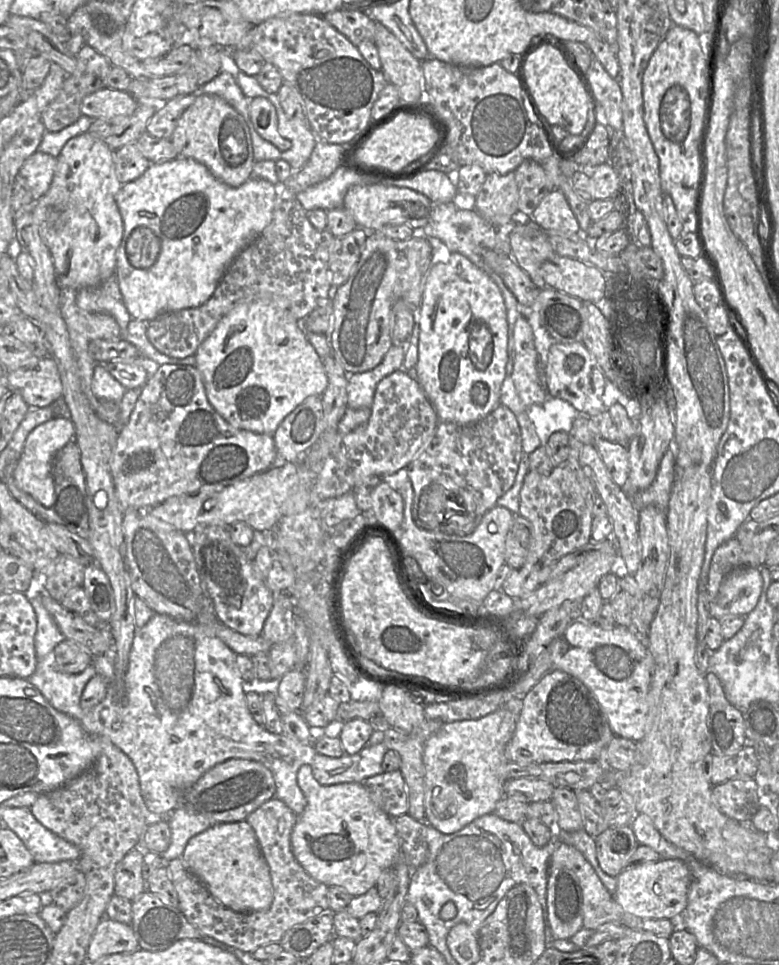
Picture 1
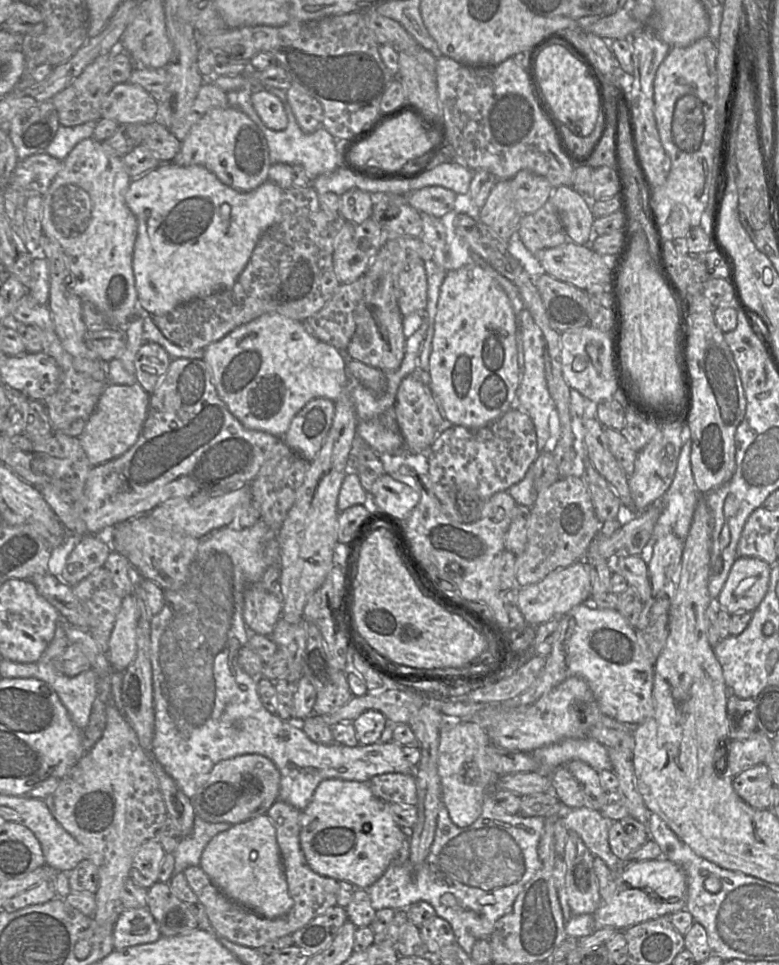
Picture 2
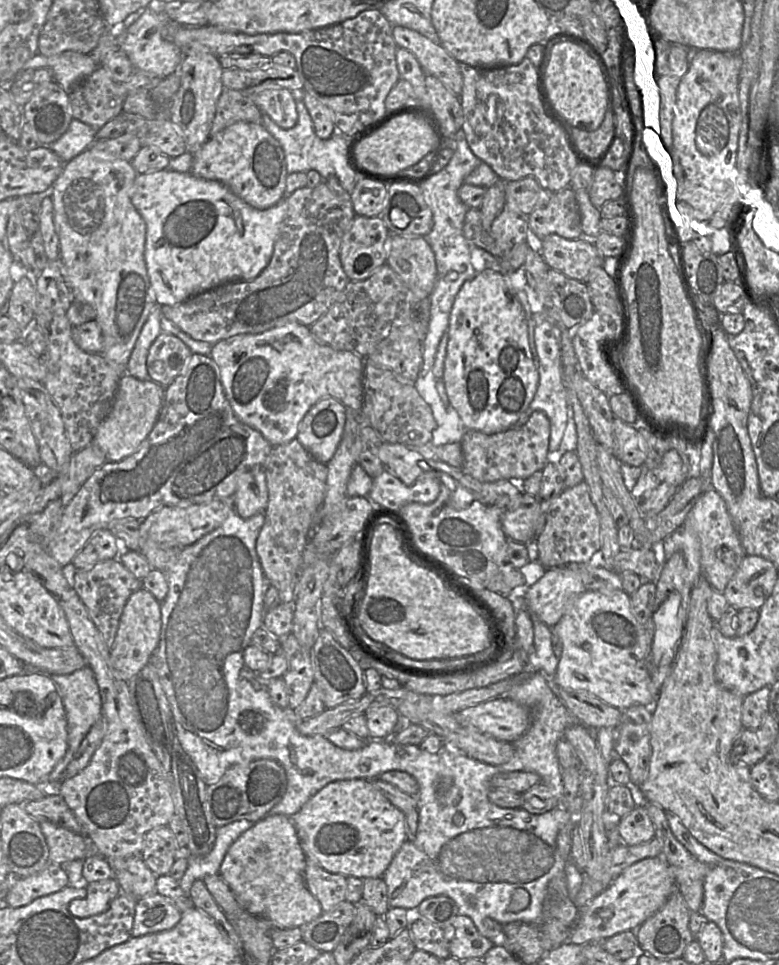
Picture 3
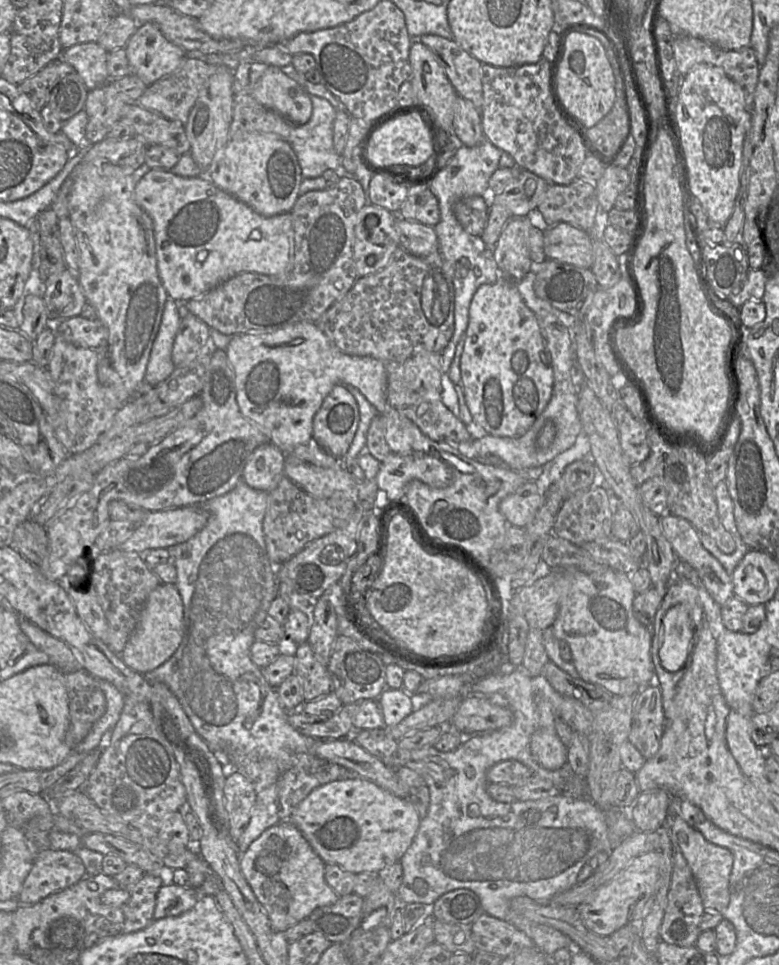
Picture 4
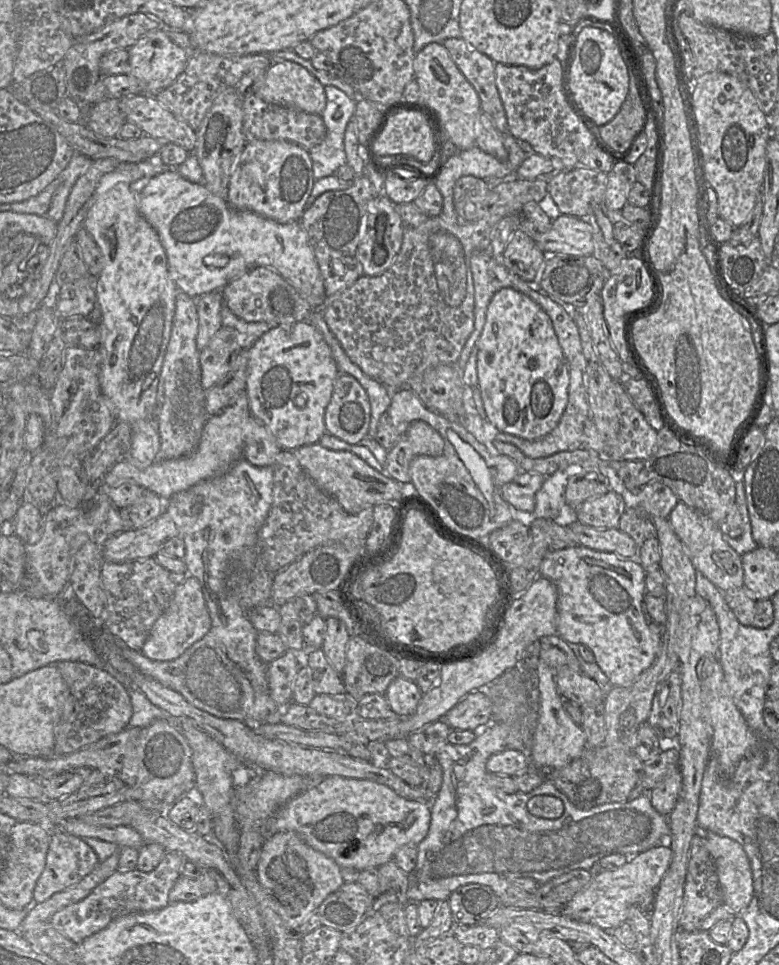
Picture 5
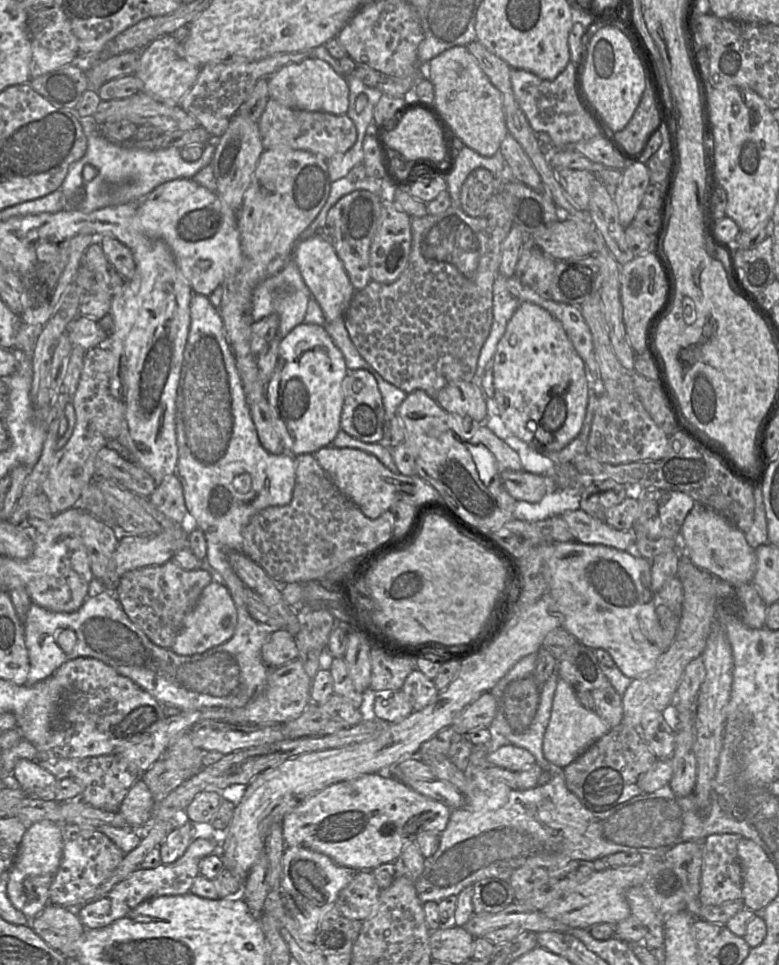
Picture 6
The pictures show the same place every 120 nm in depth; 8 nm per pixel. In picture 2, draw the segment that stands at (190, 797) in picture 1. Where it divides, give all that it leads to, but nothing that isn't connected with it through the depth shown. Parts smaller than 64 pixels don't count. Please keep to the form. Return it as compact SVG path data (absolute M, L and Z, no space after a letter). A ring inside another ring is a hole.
M244 754L218 762L201 789L192 797L195 815L207 822L232 825L266 814L279 799L280 772L260 754Z

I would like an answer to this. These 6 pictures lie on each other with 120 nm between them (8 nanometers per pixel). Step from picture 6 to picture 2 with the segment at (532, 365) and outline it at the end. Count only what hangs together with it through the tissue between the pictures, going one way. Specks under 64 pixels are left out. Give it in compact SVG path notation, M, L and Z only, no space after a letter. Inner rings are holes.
M476 263L449 271L440 287L429 358L429 387L440 405L443 419L453 425L481 428L516 405L522 369L518 363L516 319L502 287Z

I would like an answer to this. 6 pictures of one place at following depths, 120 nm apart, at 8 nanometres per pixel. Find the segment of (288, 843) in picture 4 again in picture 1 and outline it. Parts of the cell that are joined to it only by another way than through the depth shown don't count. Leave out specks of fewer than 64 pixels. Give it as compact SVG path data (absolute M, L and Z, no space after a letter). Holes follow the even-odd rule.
M245 820L219 823L193 836L182 857L202 888L225 907L237 912L268 909L274 898L270 871L253 828Z

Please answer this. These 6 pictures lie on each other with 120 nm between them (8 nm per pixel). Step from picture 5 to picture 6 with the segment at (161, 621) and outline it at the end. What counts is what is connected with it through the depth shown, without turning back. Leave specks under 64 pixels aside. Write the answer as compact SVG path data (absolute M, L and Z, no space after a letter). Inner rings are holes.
M213 581L203 589L195 607L185 617L170 649L178 655L187 656L223 644L233 636L237 619L237 610L230 591L224 584Z

